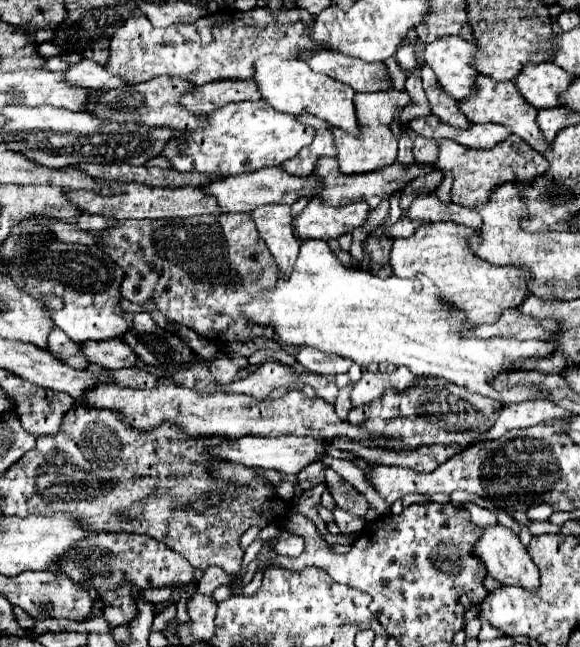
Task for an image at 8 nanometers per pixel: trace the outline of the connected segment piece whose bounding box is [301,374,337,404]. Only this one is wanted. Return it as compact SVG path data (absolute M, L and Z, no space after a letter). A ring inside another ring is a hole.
M307 374L307 376L301 376L301 388L309 384L317 396L321 396L323 400L327 400L329 404L335 404L335 396L337 396L337 386L333 382L329 382L325 376L319 376L319 374Z

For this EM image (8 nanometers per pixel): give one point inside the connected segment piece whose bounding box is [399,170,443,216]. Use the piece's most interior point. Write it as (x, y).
(430, 183)

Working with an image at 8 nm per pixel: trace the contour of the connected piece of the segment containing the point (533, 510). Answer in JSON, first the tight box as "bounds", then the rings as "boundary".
{"bounds":[527,504,553,521],"boundary":[[[539,504],[537,506],[531,506],[527,510],[527,517],[532,521],[546,521],[553,513],[553,508],[546,504]]]}

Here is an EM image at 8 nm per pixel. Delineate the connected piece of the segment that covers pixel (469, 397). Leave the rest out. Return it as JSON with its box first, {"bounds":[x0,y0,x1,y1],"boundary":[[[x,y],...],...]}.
{"bounds":[349,376,501,450],"boundary":[[[421,376],[419,382],[405,392],[385,392],[385,396],[353,408],[349,412],[349,422],[365,424],[369,436],[389,436],[389,440],[393,440],[393,450],[415,450],[431,444],[457,444],[467,448],[481,432],[495,424],[499,410],[501,404],[497,400],[473,394],[457,384],[449,384],[449,380]]]}

